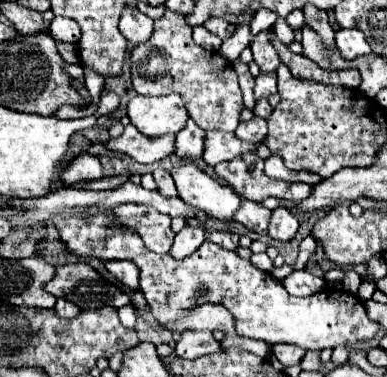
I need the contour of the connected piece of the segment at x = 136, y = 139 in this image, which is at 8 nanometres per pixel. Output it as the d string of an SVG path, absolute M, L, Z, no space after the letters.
M126 125L118 139L108 139L104 143L108 151L122 151L136 159L138 163L154 163L174 153L174 135L162 135L158 139L146 139L134 125Z

